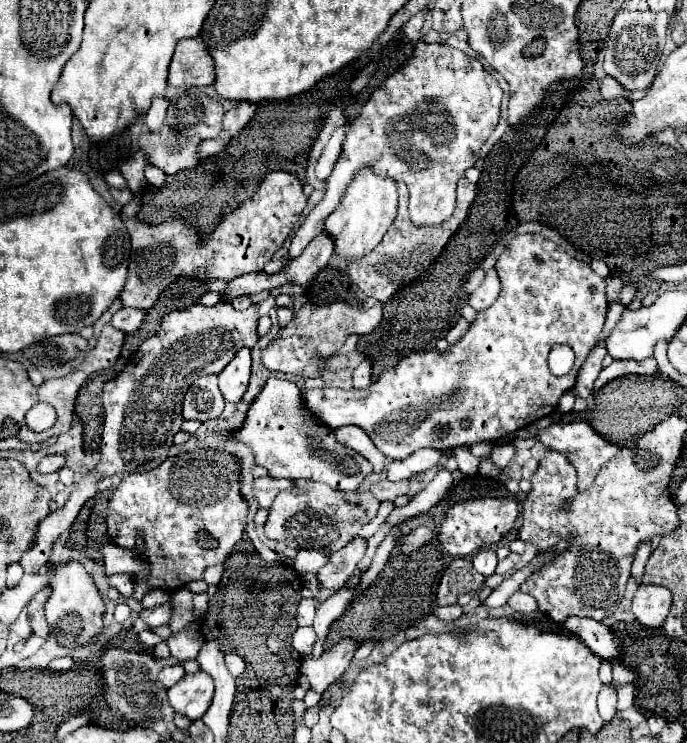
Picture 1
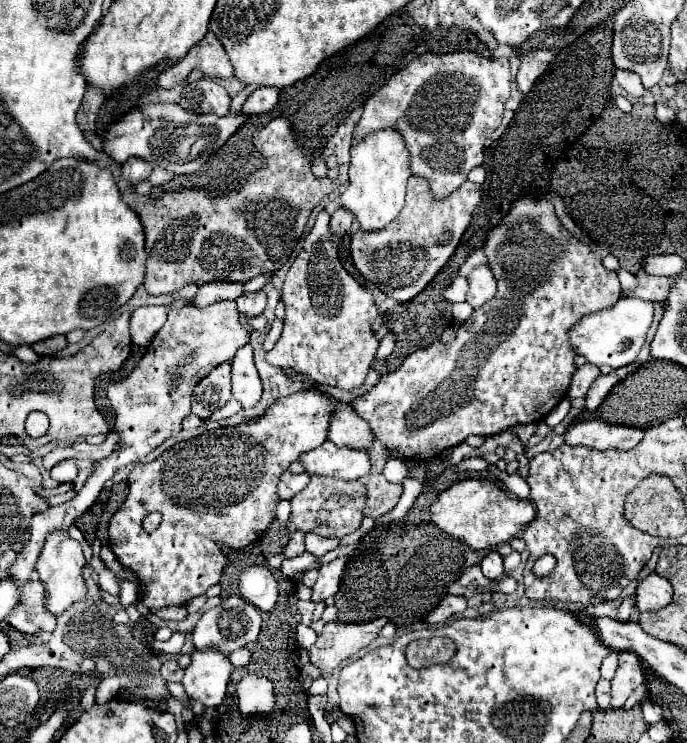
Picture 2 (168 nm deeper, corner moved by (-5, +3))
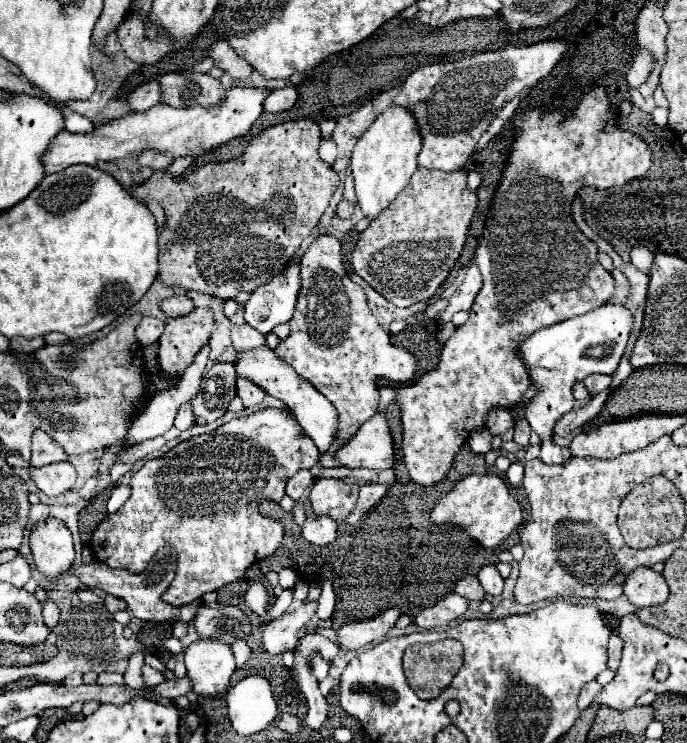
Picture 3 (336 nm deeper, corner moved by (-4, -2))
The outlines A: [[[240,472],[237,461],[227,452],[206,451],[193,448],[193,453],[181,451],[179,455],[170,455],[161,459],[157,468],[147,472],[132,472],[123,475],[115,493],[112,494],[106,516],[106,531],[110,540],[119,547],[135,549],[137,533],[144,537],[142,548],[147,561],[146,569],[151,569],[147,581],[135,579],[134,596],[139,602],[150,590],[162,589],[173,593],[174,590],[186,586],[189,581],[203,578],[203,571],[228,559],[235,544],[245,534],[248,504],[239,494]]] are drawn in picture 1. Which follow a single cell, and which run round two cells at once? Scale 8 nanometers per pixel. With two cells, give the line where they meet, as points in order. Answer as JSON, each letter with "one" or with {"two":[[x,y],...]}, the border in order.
{"A":"one"}

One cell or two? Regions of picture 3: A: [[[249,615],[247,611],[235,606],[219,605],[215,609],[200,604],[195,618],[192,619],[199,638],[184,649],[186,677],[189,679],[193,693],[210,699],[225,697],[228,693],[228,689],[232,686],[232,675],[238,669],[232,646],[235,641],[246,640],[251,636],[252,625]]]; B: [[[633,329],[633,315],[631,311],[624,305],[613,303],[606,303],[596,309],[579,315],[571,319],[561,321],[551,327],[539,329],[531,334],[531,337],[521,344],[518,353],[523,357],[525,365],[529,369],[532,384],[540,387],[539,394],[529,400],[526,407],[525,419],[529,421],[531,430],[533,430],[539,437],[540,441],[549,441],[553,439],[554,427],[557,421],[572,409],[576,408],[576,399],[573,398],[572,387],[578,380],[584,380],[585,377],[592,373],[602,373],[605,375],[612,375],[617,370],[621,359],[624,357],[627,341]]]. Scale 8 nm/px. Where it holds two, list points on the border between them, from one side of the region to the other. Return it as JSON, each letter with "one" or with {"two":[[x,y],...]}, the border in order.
{"A":{"two":[[198,640],[216,639],[231,646]]},"B":"one"}

